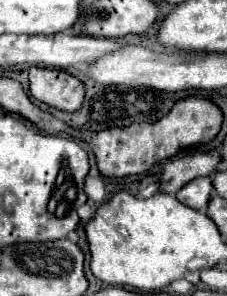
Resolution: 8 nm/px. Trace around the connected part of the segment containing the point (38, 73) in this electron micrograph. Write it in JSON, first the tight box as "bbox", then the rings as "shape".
{"bbox":[30,67,84,111],"shape":[[[30,67],[30,93],[60,111],[76,111],[84,101],[84,83],[60,69]]]}

